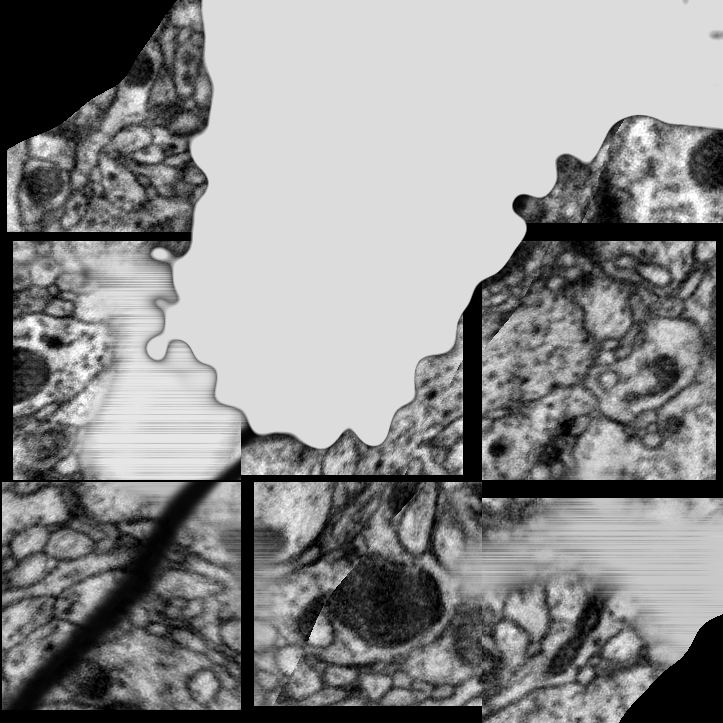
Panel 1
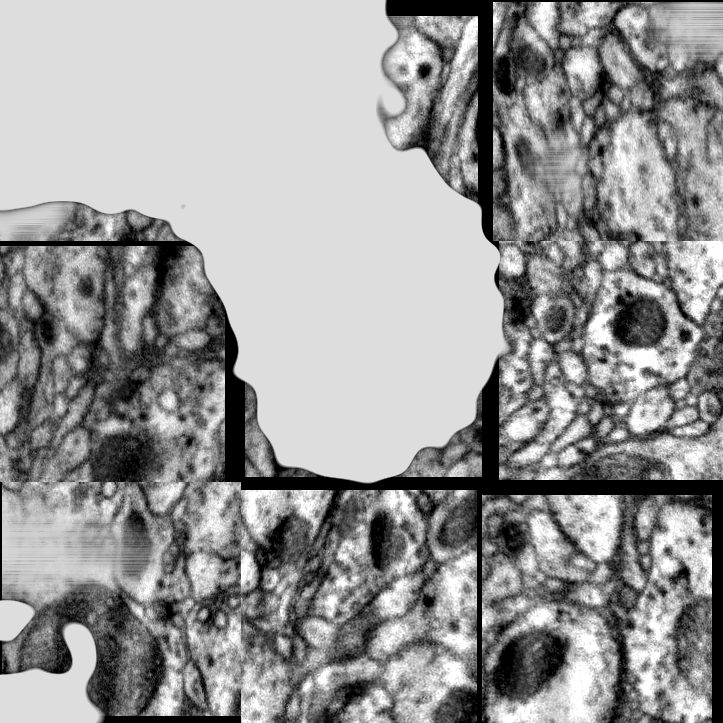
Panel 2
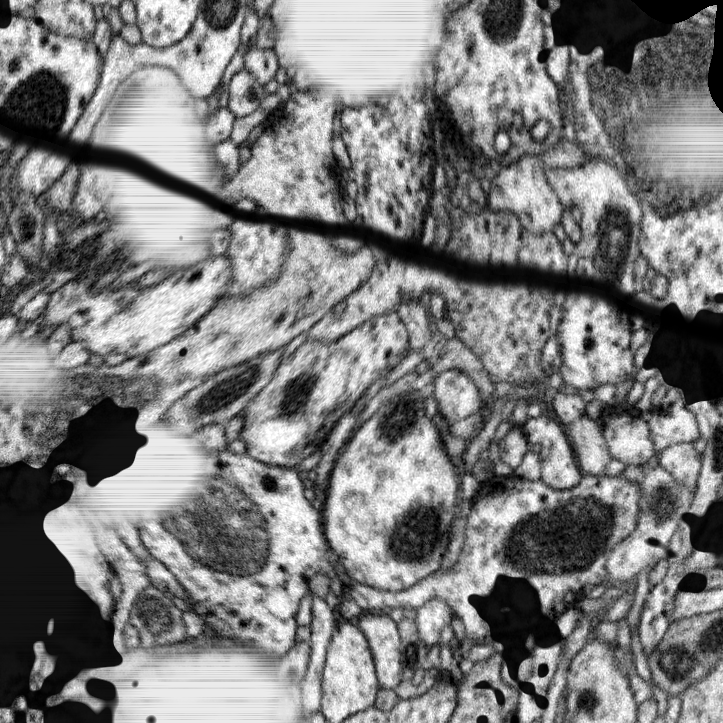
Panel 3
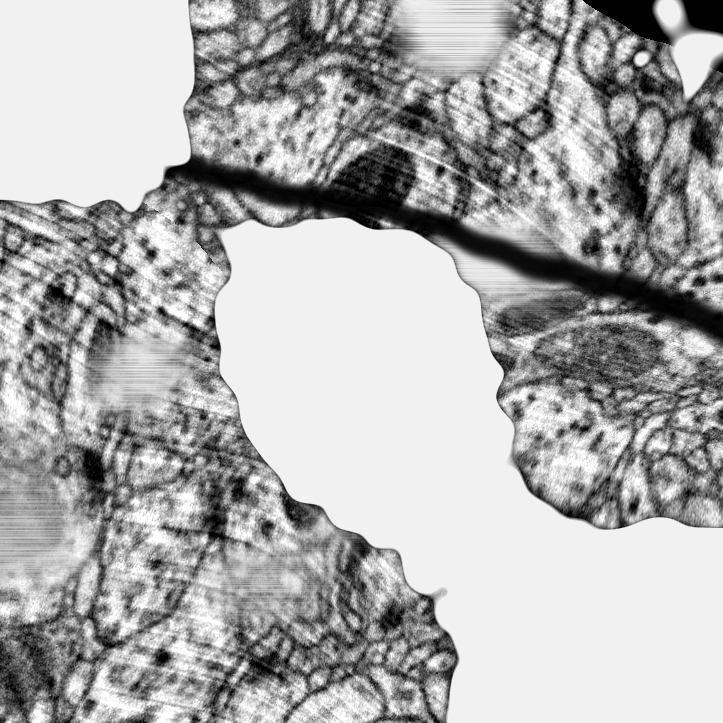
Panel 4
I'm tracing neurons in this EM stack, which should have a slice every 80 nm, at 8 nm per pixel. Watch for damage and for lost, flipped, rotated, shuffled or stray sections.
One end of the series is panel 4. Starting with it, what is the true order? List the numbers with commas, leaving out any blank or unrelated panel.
4, 2, 3, 1

